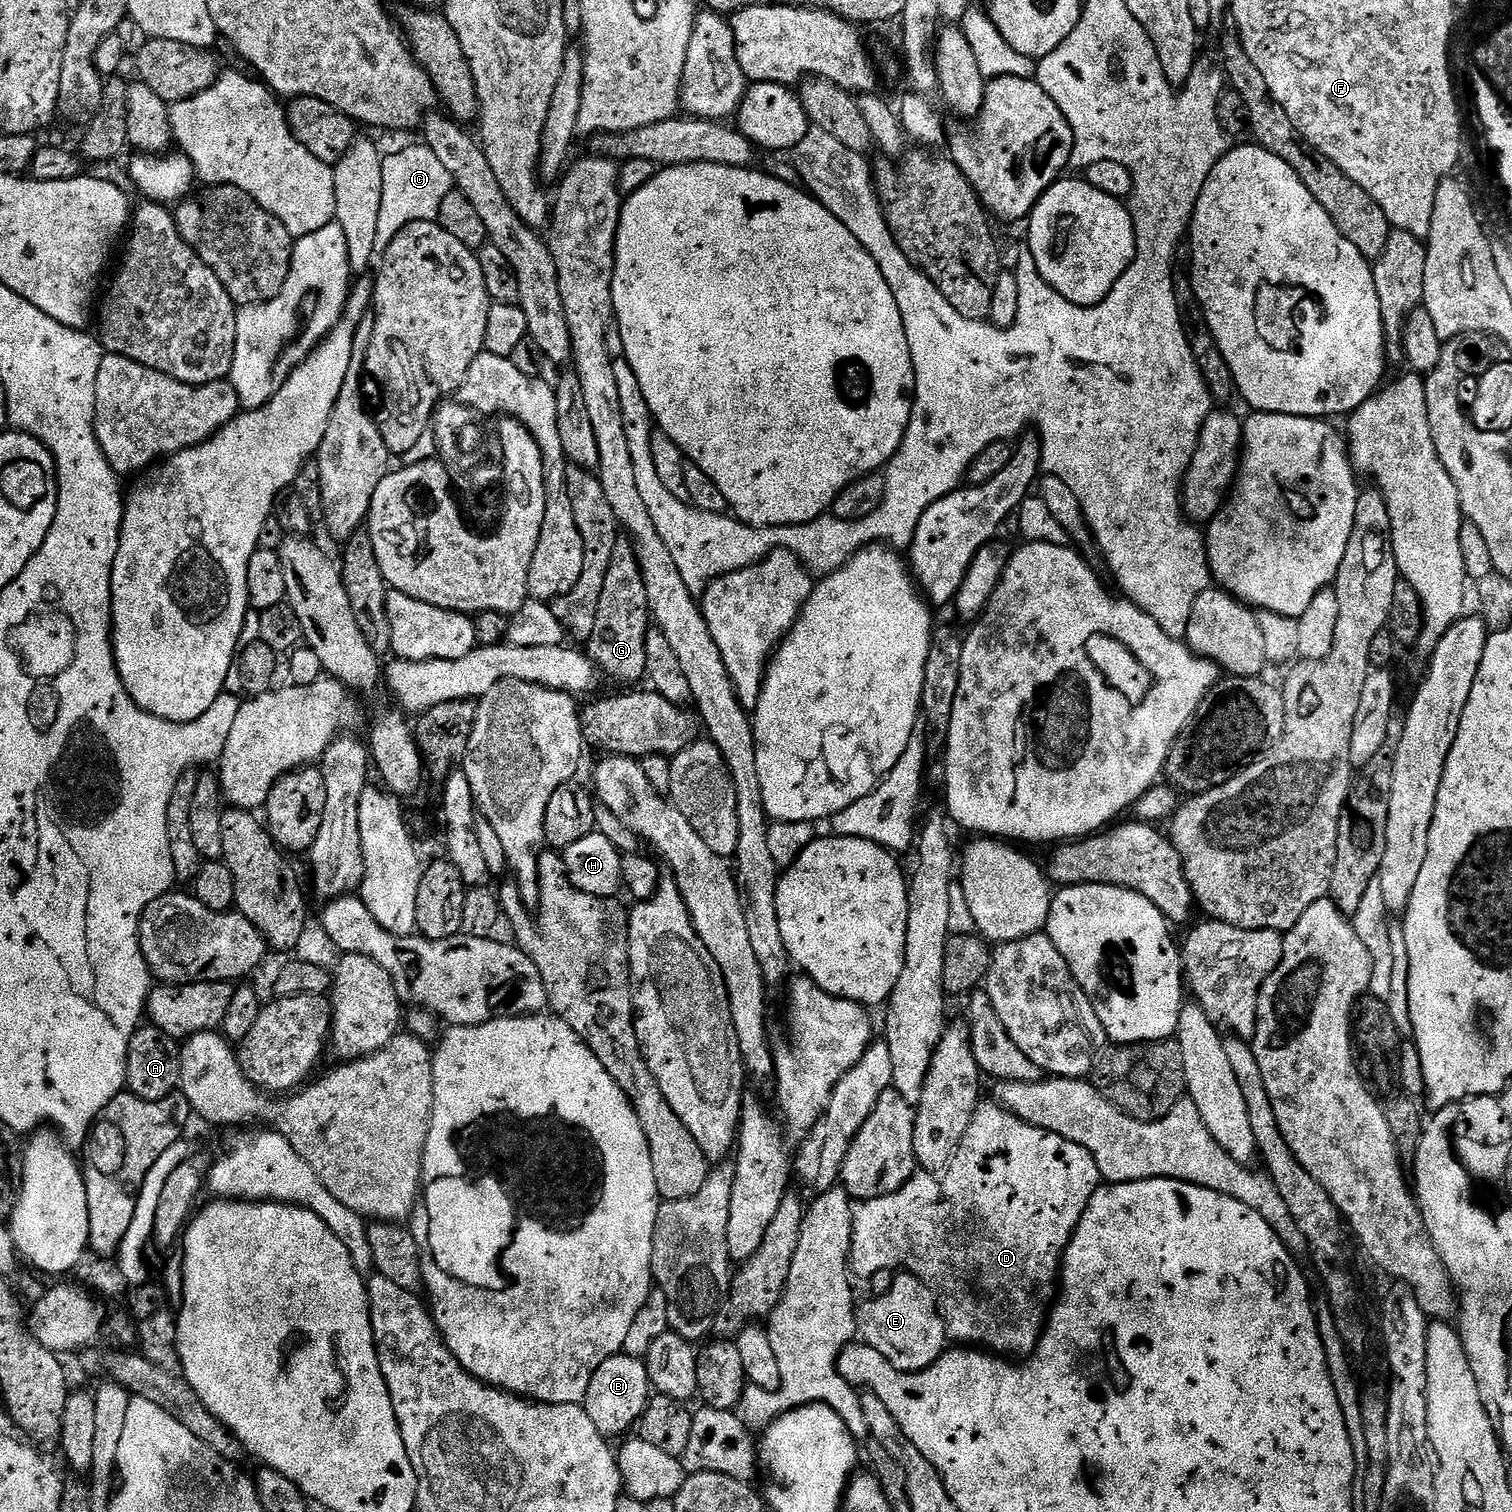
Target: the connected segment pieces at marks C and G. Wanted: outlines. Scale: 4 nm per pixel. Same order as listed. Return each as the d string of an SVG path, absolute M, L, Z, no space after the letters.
M423 142L400 148L382 159L382 211L378 214L378 231L374 237L374 250L383 254L390 242L406 226L414 222L439 221L442 198L454 191L446 166Z
M617 539L614 554L610 558L610 570L606 570L606 582L602 585L602 598L598 602L598 622L594 622L594 634L586 642L586 655L601 673L613 676L624 686L636 686L645 679L646 636L650 629L650 613L646 598L646 582L642 582L642 570L638 566L636 550L631 540Z

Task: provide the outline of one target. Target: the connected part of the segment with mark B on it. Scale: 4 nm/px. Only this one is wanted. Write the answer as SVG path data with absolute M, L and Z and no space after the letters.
M617 1354L606 1358L598 1370L594 1370L594 1378L590 1378L590 1386L584 1395L583 1407L598 1426L598 1430L606 1438L620 1436L637 1427L638 1421L644 1415L650 1399L650 1385L648 1382L648 1365L639 1356Z

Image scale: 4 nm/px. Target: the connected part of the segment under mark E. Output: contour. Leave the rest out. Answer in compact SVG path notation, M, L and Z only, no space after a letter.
M900 1274L895 1277L886 1294L869 1299L869 1304L859 1305L856 1312L856 1326L858 1336L863 1343L870 1345L882 1358L886 1358L898 1370L903 1372L921 1372L928 1368L946 1351L946 1329L944 1319L940 1316L940 1310L936 1306L936 1298L931 1290L920 1281L917 1276Z

